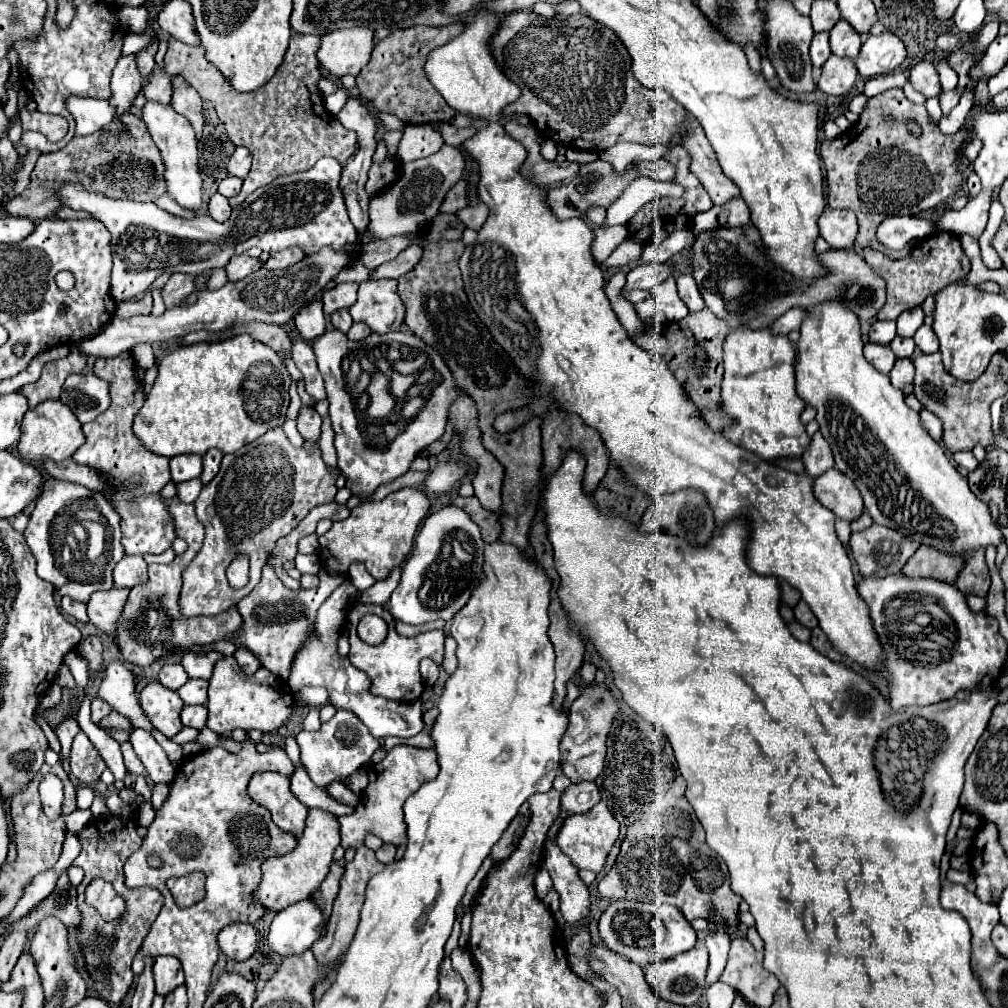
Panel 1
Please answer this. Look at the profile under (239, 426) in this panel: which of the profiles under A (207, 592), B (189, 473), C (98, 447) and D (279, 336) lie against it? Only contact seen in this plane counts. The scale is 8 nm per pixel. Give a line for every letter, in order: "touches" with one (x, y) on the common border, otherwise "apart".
A: touches (254, 440)
B: touches (186, 453)
C: touches (133, 419)
D: touches (259, 341)

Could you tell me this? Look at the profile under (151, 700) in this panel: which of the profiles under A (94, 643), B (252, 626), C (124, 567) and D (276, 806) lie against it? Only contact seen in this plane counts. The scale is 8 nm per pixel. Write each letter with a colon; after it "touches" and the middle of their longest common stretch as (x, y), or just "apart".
A: apart
B: apart
C: apart
D: apart

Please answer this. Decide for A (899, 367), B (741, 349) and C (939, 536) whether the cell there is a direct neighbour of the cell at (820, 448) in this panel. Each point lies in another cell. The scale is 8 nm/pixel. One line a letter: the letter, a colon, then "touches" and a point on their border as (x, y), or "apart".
A: apart
B: touches (808, 448)
C: touches (829, 446)

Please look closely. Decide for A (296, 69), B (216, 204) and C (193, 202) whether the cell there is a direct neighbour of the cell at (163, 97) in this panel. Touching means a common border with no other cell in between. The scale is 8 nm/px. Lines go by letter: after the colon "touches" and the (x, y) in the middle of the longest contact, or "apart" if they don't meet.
A: touches (168, 70)
B: apart
C: touches (158, 102)

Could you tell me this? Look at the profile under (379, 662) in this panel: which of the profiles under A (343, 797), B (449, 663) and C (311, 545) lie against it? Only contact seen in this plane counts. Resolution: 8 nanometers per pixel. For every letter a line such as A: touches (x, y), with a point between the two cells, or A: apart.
A: apart
B: touches (443, 651)
C: apart

